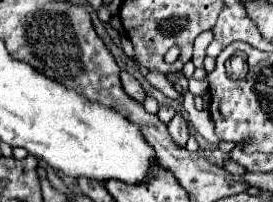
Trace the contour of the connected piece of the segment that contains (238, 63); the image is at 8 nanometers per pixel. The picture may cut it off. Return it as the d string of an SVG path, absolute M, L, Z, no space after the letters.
M237 53L227 61L227 73L229 77L245 77L247 67L245 67L245 55Z

